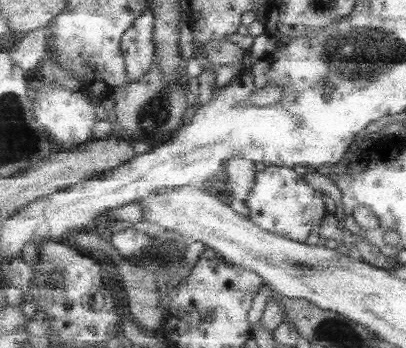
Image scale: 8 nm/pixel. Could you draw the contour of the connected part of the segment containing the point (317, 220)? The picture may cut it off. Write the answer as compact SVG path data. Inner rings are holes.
M265 165L264 170L257 172L254 188L245 203L250 211L249 218L259 227L301 243L325 245L325 239L319 237L319 227L332 205L324 192L313 189L293 168Z

